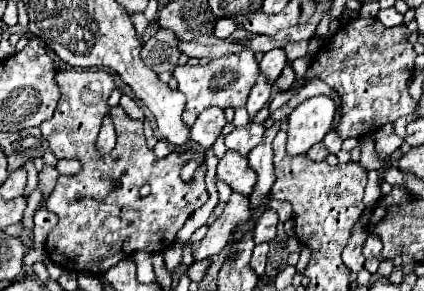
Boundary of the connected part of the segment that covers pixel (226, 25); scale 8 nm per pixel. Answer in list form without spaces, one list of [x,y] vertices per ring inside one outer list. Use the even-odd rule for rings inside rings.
[[[218,18],[214,36],[216,36],[216,38],[228,38],[234,30],[236,30],[236,24],[234,24],[232,18]]]

